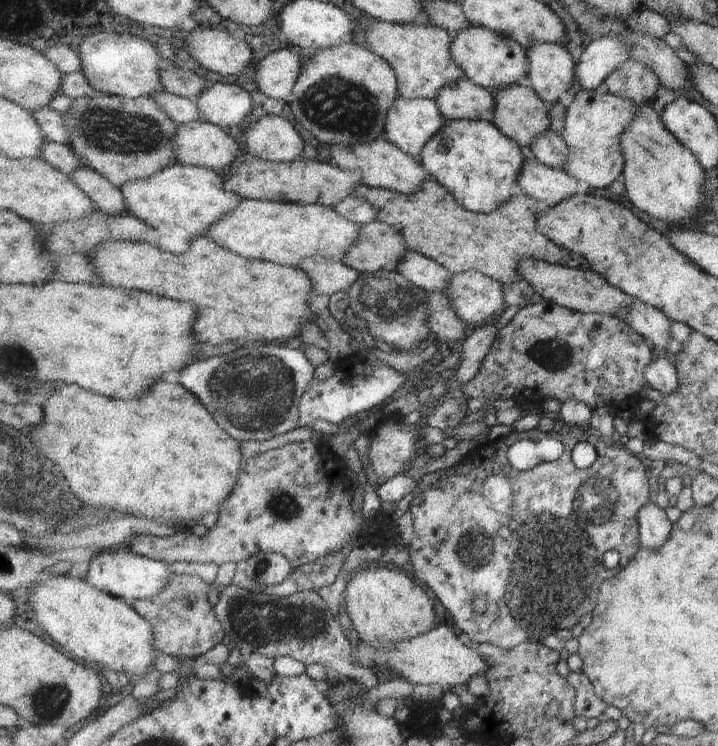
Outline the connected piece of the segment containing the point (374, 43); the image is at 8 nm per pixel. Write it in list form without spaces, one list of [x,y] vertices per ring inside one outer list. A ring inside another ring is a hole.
[[[372,19],[364,30],[367,48],[384,58],[399,79],[400,97],[408,99],[437,98],[437,93],[452,82],[467,79],[466,72],[457,66],[451,46],[455,35],[431,22],[399,24]]]

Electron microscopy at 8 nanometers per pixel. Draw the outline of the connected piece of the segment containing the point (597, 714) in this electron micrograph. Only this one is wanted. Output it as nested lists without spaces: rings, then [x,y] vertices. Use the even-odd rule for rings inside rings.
[[[569,673],[567,682],[576,689],[575,707],[577,716],[581,718],[595,718],[599,723],[605,721],[614,722],[622,716],[621,712],[613,706],[609,706],[594,692],[589,679],[583,673]]]

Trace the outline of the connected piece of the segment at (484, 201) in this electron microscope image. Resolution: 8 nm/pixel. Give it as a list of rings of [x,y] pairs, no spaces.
[[[447,121],[420,152],[418,159],[437,183],[441,183],[467,209],[491,213],[519,192],[517,175],[525,162],[519,143],[491,121]]]

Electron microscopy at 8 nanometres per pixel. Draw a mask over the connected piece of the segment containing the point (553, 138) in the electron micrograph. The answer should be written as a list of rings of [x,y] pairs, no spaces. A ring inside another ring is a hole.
[[[547,129],[533,141],[529,149],[540,163],[562,170],[567,155],[567,147],[556,132]]]

